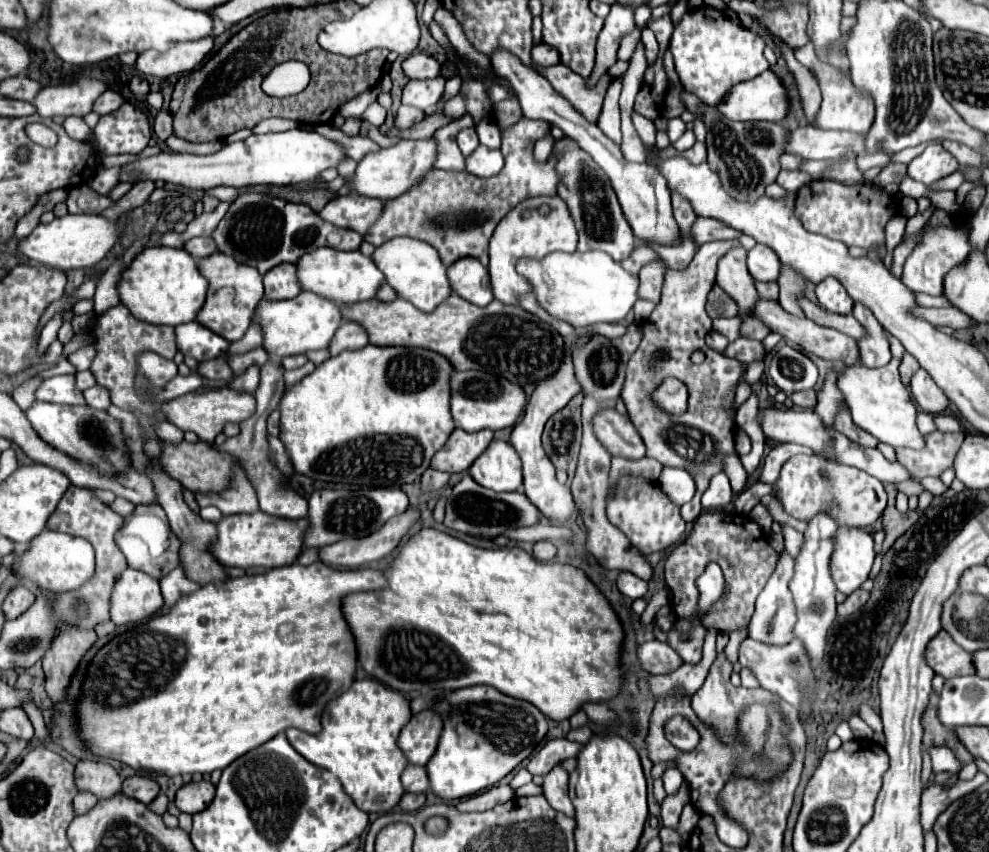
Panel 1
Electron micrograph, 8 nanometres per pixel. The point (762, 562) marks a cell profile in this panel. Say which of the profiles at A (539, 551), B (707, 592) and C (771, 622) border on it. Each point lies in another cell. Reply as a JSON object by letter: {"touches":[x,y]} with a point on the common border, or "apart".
{"A":"apart","B":{"touches":[697,586]},"C":{"touches":[761,591]}}

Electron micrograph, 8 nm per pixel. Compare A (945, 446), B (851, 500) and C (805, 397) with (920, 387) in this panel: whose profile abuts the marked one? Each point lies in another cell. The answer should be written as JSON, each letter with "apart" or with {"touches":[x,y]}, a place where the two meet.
{"A":"apart","B":"apart","C":"apart"}

